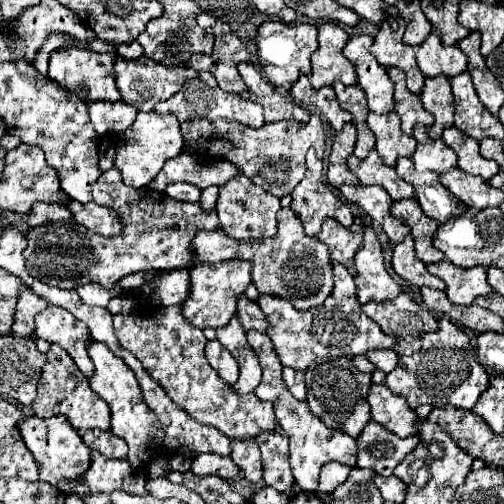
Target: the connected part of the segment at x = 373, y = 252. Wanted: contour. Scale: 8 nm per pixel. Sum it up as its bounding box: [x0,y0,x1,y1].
[356,227,400,305]

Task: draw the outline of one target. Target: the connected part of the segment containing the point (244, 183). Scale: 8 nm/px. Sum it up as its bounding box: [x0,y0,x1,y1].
[216,177,280,241]

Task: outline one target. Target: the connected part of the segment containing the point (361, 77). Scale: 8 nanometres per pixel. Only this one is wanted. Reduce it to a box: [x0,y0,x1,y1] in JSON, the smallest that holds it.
[344,35,394,115]

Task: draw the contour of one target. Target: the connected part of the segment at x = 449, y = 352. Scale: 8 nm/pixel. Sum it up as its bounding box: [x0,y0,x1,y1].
[386,319,490,409]

